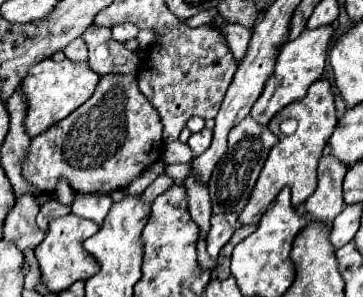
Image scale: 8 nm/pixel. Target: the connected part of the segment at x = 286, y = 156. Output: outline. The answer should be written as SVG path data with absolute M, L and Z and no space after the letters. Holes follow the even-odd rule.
M327 79L315 81L301 101L287 105L283 111L279 111L269 121L269 129L275 135L279 135L279 143L269 151L265 167L263 167L263 171L257 179L257 185L249 197L249 203L245 205L245 209L239 215L239 225L257 225L261 215L269 207L269 203L279 195L279 191L283 187L291 189L293 207L307 201L307 197L317 187L317 163L319 163L323 147L325 147L327 139L331 137L335 125L337 125L335 103L333 103L333 93L331 93ZM279 125L282 135L279 133Z

